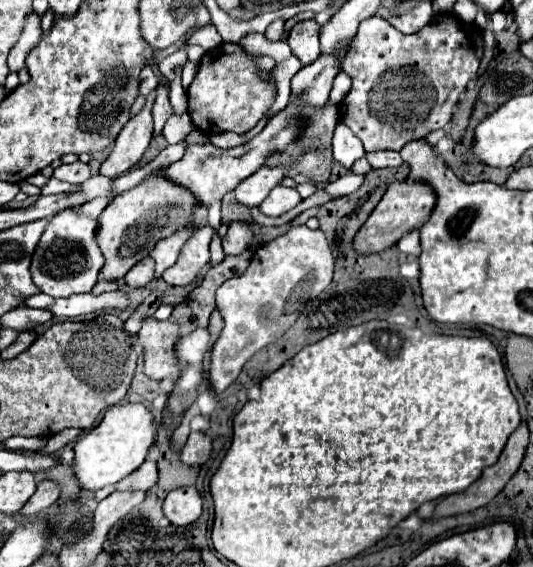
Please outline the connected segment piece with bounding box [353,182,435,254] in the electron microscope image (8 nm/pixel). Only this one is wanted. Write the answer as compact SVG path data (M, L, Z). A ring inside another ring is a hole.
M393 182L387 188L387 192L383 194L377 208L369 214L367 222L359 228L359 232L353 240L353 250L357 254L373 254L373 252L383 252L383 250L395 246L407 232L419 230L427 222L433 206L435 206L433 190L425 188L421 182L411 182L411 184Z

